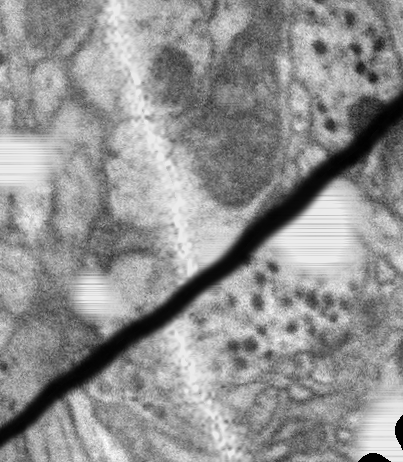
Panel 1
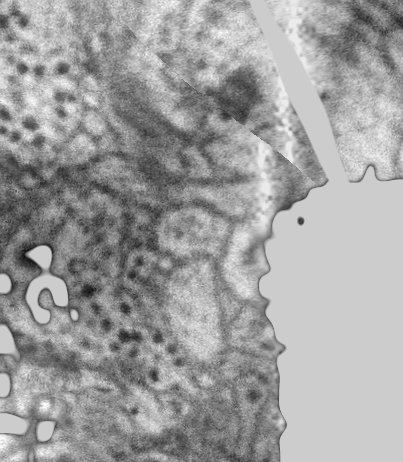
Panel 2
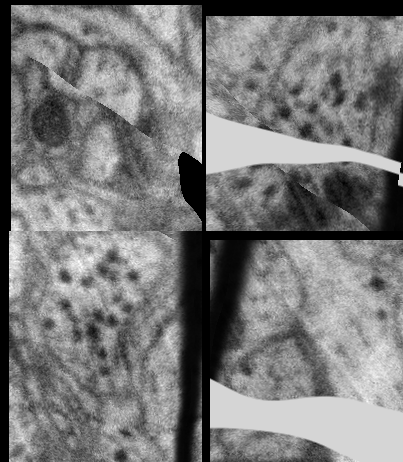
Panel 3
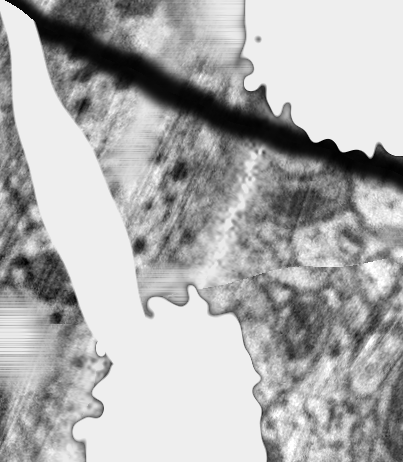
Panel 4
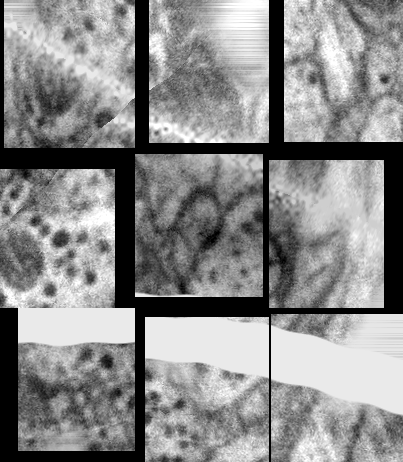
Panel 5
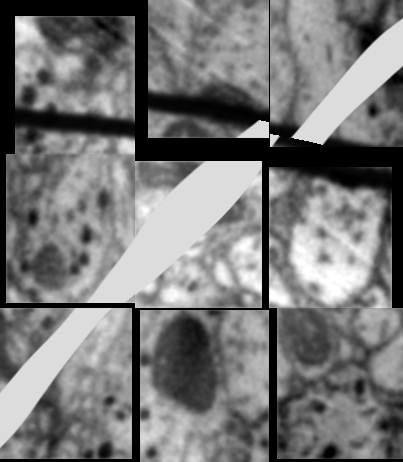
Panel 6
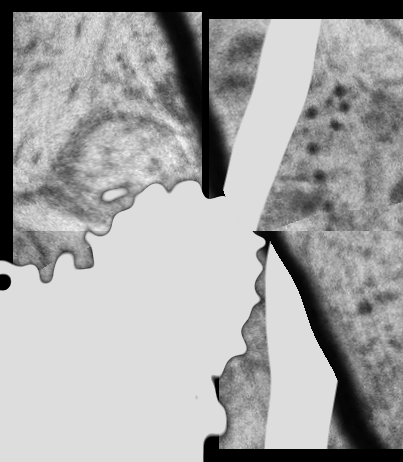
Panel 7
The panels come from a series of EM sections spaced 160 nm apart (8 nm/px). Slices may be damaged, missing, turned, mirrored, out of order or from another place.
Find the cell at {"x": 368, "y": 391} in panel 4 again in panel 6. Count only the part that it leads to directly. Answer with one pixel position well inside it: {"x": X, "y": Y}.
{"x": 395, "y": 366}

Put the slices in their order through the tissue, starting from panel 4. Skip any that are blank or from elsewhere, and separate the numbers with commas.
4, 6, 7, 3, 2, 1, 5

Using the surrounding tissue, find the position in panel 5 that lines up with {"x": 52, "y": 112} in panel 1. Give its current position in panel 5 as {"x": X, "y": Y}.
{"x": 374, "y": 61}

